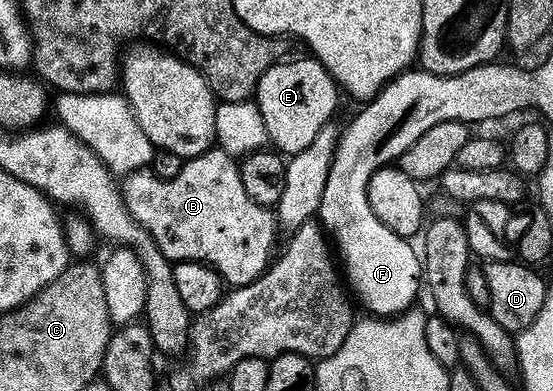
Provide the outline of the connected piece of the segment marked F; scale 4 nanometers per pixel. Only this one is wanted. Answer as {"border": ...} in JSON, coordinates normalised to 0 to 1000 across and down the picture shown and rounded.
{"border":[[[877,161],[837,187],[810,192],[783,189],[759,174],[725,182],[684,233],[680,248],[658,269],[662,274],[633,312],[624,338],[620,332],[615,340],[573,558],[611,645],[633,739],[642,752],[646,747],[664,783],[665,801],[680,811],[716,811],[734,801],[749,780],[747,767],[758,731],[761,742],[765,701],[765,675],[756,642],[752,639],[752,650],[745,632],[747,624],[700,583],[671,537],[664,514],[664,471],[671,450],[685,427],[723,407],[736,379],[787,317],[823,309],[861,317],[899,307],[937,281],[939,266],[931,256],[931,194],[939,187],[937,171],[902,161]]]}

